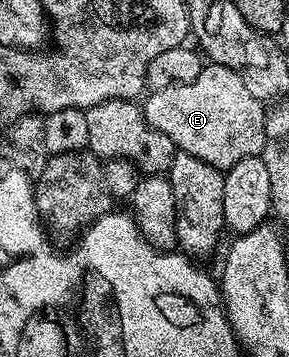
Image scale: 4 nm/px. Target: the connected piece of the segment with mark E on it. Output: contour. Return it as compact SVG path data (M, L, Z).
M206 64L191 83L152 90L143 108L151 127L170 137L180 152L195 155L216 169L228 171L244 157L261 155L265 149L266 106L251 95L239 74L222 65Z

